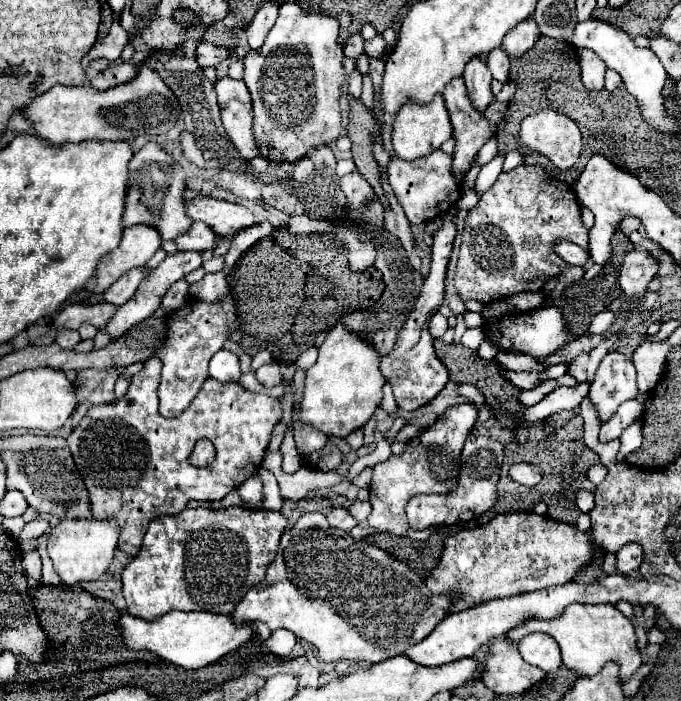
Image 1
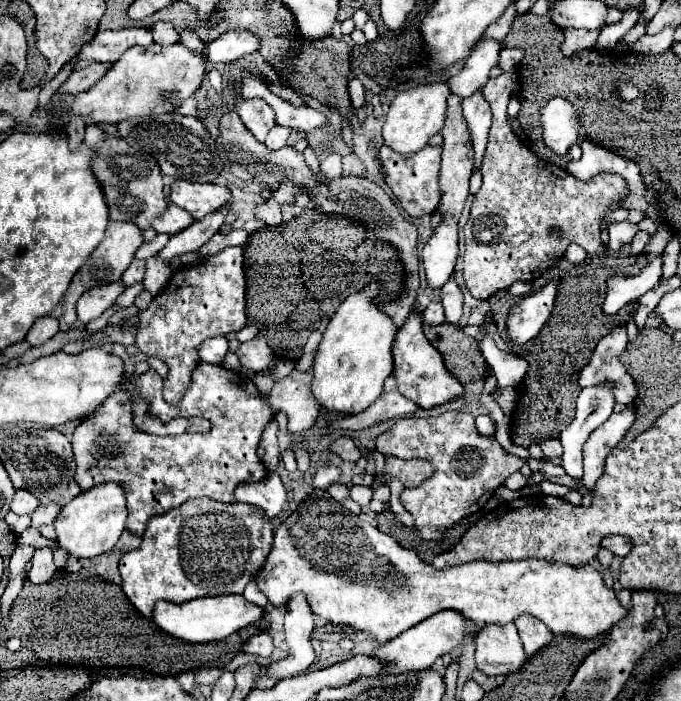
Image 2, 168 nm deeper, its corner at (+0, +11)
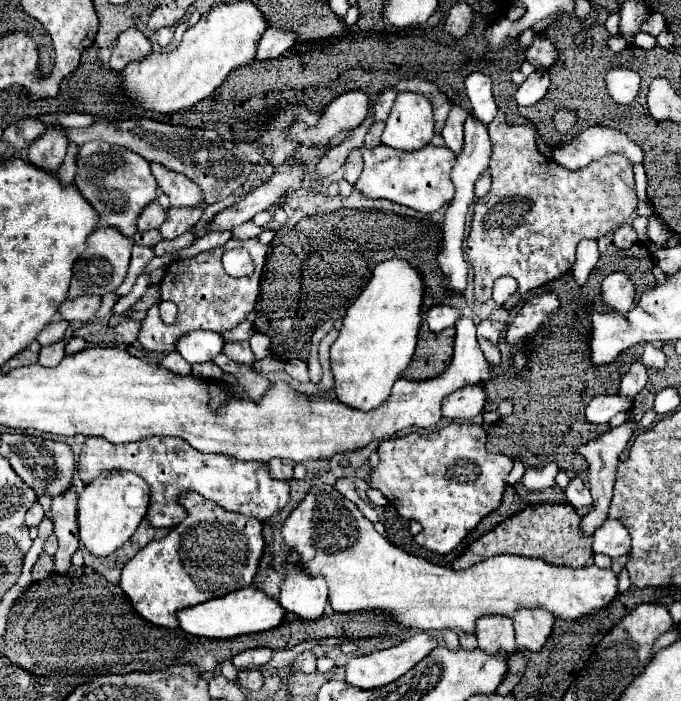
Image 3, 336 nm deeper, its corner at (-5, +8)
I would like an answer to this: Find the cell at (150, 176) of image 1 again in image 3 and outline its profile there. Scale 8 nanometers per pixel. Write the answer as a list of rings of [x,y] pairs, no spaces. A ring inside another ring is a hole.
[[[92,140],[80,146],[74,182],[100,214],[100,228],[110,226],[120,230],[124,236],[134,236],[138,232],[136,222],[142,210],[158,196],[158,184],[150,172],[150,164],[142,156],[104,140]]]

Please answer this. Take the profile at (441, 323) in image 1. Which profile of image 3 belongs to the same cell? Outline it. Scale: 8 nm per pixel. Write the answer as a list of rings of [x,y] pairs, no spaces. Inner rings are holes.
[[[438,304],[426,312],[426,324],[432,328],[432,332],[442,332],[444,328],[454,326],[458,316],[460,316],[460,312],[456,308],[446,306],[446,304]]]

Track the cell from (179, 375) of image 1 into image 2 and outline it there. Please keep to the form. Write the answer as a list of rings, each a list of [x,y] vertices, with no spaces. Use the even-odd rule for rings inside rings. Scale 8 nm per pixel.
[[[235,245],[205,257],[197,265],[183,265],[177,269],[167,287],[139,313],[135,345],[147,357],[157,357],[169,365],[163,393],[171,405],[177,405],[191,381],[191,371],[199,365],[197,347],[209,337],[243,329],[245,321],[243,247]]]

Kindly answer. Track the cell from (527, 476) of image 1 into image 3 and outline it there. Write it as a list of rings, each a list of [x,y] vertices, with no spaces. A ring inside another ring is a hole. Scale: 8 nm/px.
[[[450,422],[434,430],[394,436],[380,442],[378,454],[380,464],[370,472],[370,488],[380,490],[402,518],[418,520],[423,529],[414,540],[439,554],[452,552],[486,514],[500,506],[506,478],[512,470],[512,460],[508,456],[486,452],[486,432],[474,422]]]

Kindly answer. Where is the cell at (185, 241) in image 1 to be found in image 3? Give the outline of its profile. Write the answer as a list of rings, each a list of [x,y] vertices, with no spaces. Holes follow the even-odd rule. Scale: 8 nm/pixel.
[[[152,202],[140,214],[138,230],[158,230],[166,222],[166,218],[168,218],[168,210],[162,208],[158,202]]]

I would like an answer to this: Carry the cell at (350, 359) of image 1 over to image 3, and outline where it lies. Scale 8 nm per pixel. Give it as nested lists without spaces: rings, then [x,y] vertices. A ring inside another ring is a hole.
[[[394,258],[374,268],[368,286],[348,308],[340,334],[330,348],[334,394],[338,402],[368,412],[390,396],[392,384],[408,368],[416,348],[422,320],[422,294],[422,278],[408,262]]]

